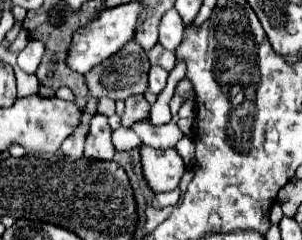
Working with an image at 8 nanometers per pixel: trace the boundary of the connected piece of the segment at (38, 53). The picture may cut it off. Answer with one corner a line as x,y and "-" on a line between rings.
31,39
31,41
27,43
27,47
25,47
25,49
19,53
19,57
17,57
19,69
23,69
25,73
35,73
37,67
39,67
39,61
41,61
41,57
43,57
43,51
45,51
45,45
43,45
41,41

